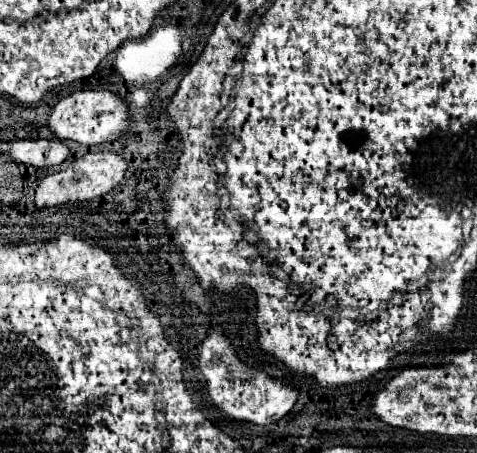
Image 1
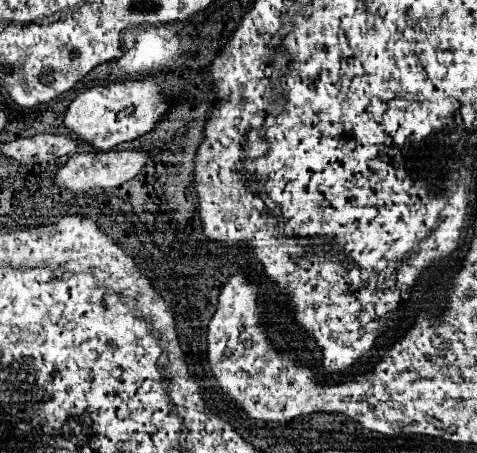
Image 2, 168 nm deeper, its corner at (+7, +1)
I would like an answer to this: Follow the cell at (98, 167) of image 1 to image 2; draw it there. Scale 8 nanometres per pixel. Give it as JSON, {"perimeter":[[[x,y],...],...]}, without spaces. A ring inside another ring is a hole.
{"perimeter":[[[92,150],[92,152],[76,152],[68,158],[68,162],[58,170],[54,182],[70,192],[86,192],[90,189],[110,189],[132,180],[148,162],[148,154],[144,150]]]}

